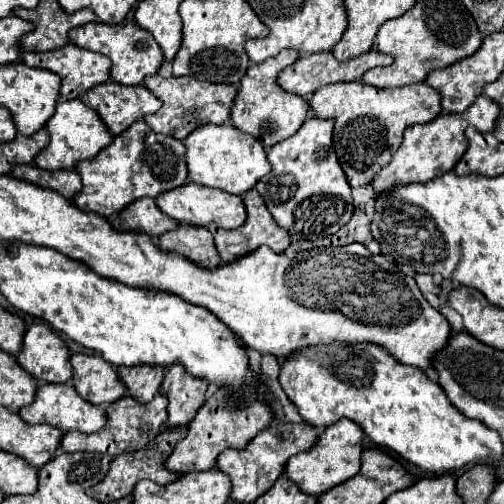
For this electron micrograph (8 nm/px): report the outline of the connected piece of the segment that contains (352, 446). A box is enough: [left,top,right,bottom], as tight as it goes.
[286,418,364,496]

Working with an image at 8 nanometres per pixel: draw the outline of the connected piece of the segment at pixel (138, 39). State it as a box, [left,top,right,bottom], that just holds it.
[70,22,164,86]

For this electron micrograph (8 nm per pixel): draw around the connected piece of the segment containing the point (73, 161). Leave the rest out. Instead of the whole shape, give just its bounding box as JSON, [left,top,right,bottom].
[36,100,114,170]

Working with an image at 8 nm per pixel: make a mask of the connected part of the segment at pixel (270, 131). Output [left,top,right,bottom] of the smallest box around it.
[232,50,310,150]

